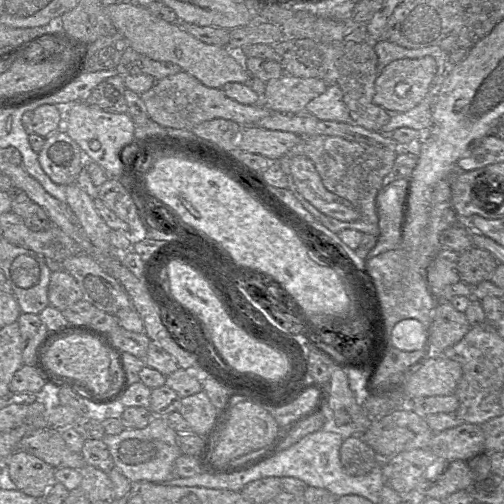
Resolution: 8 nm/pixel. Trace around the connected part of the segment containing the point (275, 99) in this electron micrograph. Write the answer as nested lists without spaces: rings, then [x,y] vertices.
[[[284,73],[265,83],[261,105],[282,114],[303,113],[306,105],[327,88],[327,84],[321,79],[300,78]]]

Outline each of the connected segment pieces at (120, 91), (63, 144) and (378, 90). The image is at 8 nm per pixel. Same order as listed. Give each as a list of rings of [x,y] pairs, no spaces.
[[[112,76],[98,84],[85,101],[107,112],[127,113],[128,106],[124,97],[125,90],[123,76]]]
[[[59,129],[45,138],[38,161],[54,183],[68,185],[76,182],[78,174],[86,167],[88,156],[64,129]]]
[[[430,56],[402,58],[389,63],[378,74],[374,84],[373,103],[388,113],[406,112],[417,106],[426,96],[436,74],[436,61]]]

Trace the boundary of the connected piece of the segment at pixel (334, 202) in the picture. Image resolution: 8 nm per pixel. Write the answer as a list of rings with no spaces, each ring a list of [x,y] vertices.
[[[317,135],[300,137],[302,137],[300,142],[297,145],[293,146],[290,150],[287,151],[286,154],[278,159],[278,164],[288,180],[288,189],[293,193],[293,195],[302,204],[302,206],[309,213],[311,213],[318,222],[320,222],[331,232],[338,234],[342,230],[353,229],[363,234],[370,234],[372,236],[378,237],[379,224],[376,212],[376,196],[384,185],[384,178],[390,173],[397,154],[389,149],[377,148],[367,144],[360,144],[357,142],[348,141],[338,136]]]

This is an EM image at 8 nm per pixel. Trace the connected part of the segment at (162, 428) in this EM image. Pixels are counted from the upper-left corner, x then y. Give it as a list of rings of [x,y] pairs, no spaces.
[[[153,416],[145,428],[124,429],[117,435],[104,435],[102,441],[112,457],[114,467],[128,478],[131,483],[162,483],[173,478],[180,478],[174,475],[174,463],[181,455],[178,446],[178,434],[168,425],[166,417]]]

